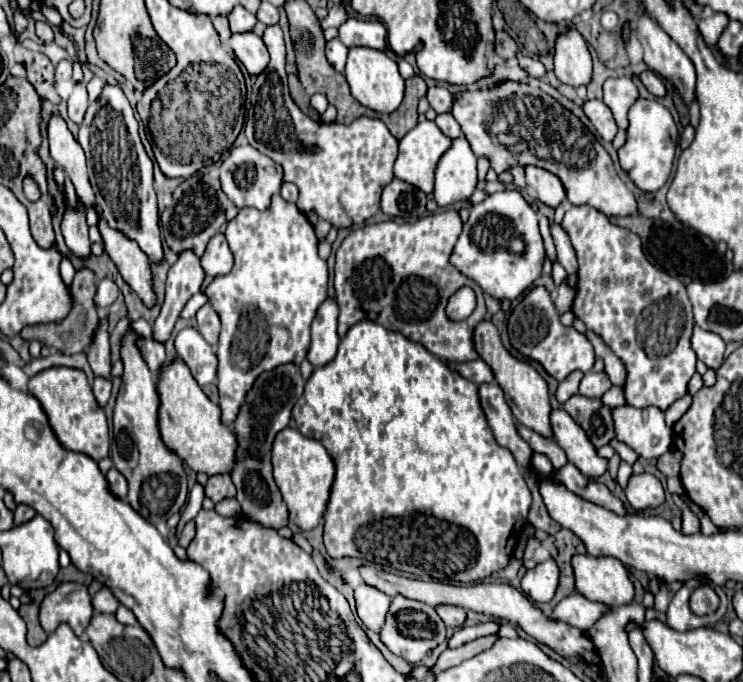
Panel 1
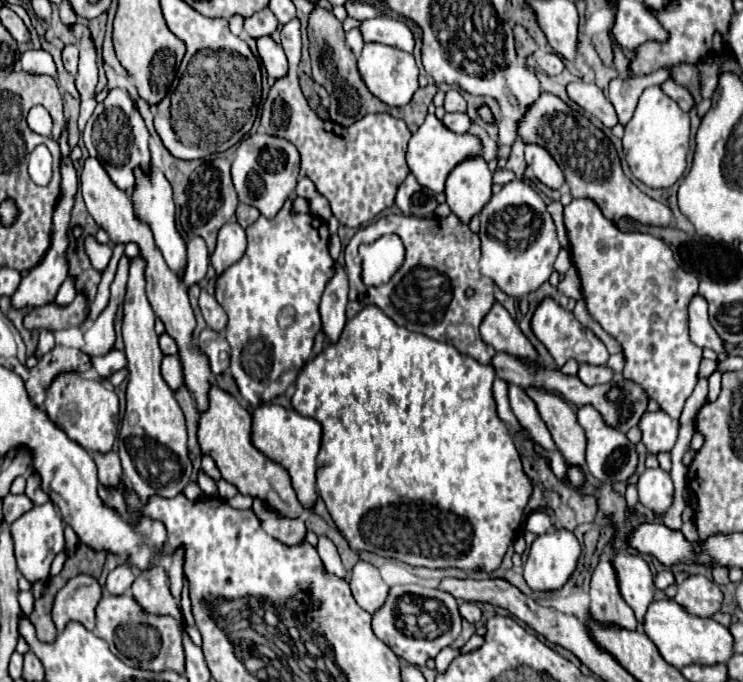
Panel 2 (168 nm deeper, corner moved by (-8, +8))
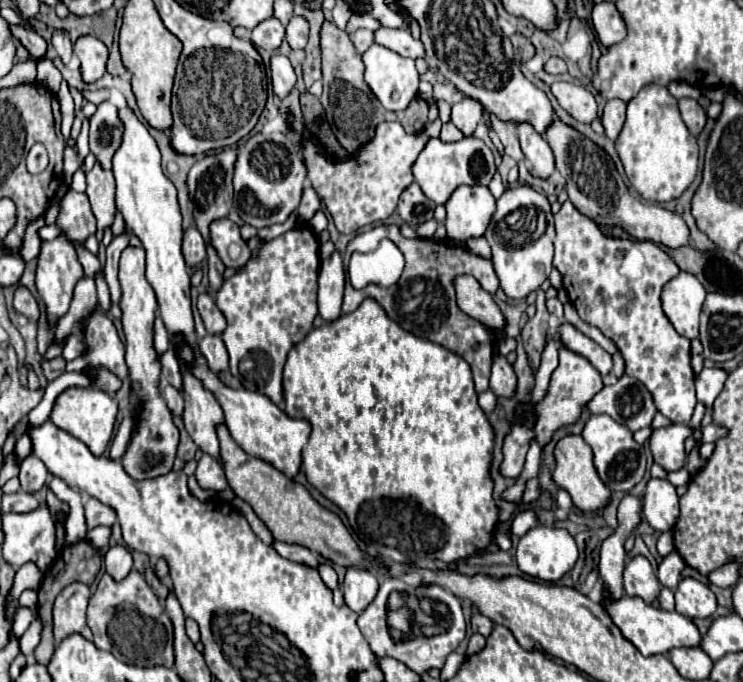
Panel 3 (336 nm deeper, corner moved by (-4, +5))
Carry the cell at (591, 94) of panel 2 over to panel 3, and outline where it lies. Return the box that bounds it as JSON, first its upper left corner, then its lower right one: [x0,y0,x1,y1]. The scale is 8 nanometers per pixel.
[551,81,597,123]

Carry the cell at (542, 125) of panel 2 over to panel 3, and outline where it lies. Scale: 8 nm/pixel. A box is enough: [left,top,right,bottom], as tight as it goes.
[545,119,691,249]

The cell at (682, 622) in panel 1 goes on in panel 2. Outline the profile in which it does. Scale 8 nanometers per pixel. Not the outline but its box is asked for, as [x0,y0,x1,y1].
[675,574,723,618]

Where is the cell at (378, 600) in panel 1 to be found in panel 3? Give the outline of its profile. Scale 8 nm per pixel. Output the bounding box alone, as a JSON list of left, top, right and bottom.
[343,567,379,613]

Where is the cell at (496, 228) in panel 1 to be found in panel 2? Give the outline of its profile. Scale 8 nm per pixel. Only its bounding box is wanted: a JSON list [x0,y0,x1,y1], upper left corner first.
[481,180,559,296]

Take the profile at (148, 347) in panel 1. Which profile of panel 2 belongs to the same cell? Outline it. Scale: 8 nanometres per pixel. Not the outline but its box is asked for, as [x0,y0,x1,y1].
[161,356,181,390]

